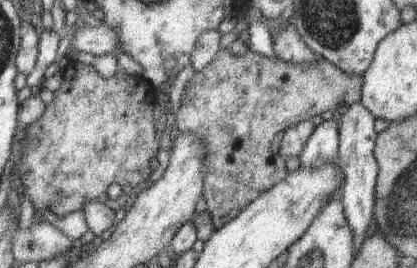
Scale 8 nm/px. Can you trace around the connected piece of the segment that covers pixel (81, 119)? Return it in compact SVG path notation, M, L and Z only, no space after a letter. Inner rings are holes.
M79 60L69 62L65 69L63 69L62 75L63 80L61 85L57 91L54 91L54 100L46 104L44 114L27 127L26 137L23 143L24 156L22 157L22 162L17 166L24 187L23 193L34 205L34 220L42 221L36 215L37 213L41 213L41 211L53 211L57 217L69 215L71 212L75 211L75 209L81 209L93 200L97 200L103 205L110 207L114 212L121 208L129 210L136 192L146 184L147 178L152 174L149 163L152 159L156 158L157 151L160 148L159 141L155 138L157 135L153 125L153 109L157 101L157 90L143 77L139 75L134 76L120 68L112 78L106 79L105 75L99 75L92 65L84 64ZM37 139L38 144L33 146L33 141L37 141ZM113 183L122 186L122 195L116 200L110 200L107 196L107 188L113 185Z

